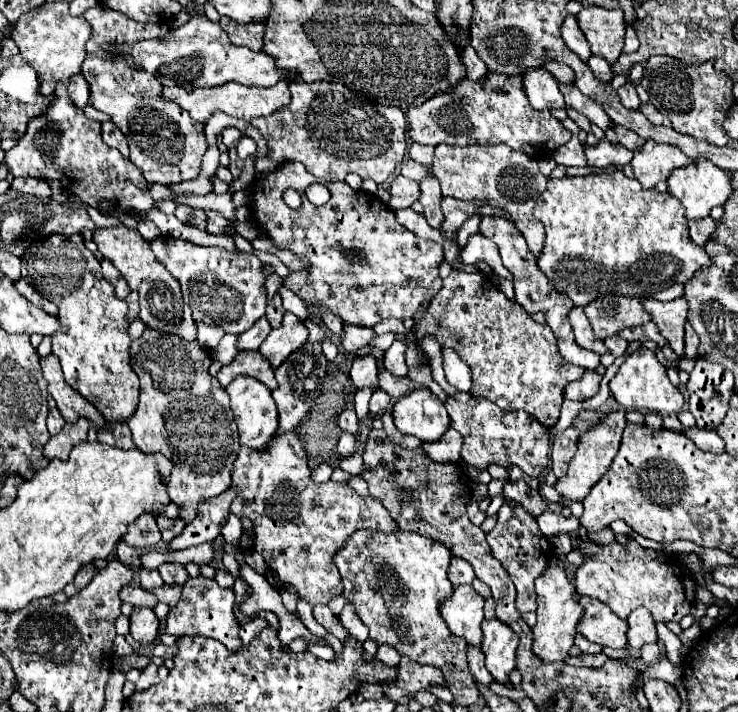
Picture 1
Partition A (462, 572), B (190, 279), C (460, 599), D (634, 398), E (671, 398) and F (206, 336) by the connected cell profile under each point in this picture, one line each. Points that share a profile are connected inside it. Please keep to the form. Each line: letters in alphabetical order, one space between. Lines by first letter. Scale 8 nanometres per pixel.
A
B
C
D E
F

